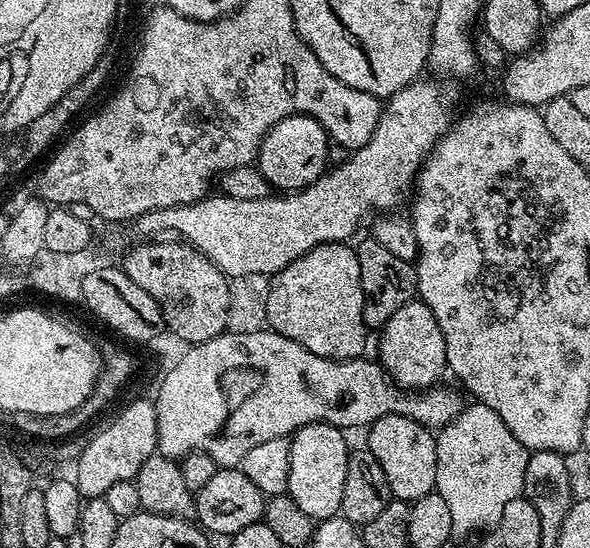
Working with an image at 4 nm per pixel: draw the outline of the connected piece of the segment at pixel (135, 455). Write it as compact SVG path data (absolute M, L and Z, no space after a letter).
M148 399L134 400L107 428L102 428L86 444L78 456L78 469L72 479L81 490L83 497L105 496L115 482L133 480L140 466L158 452L158 431L156 410Z

